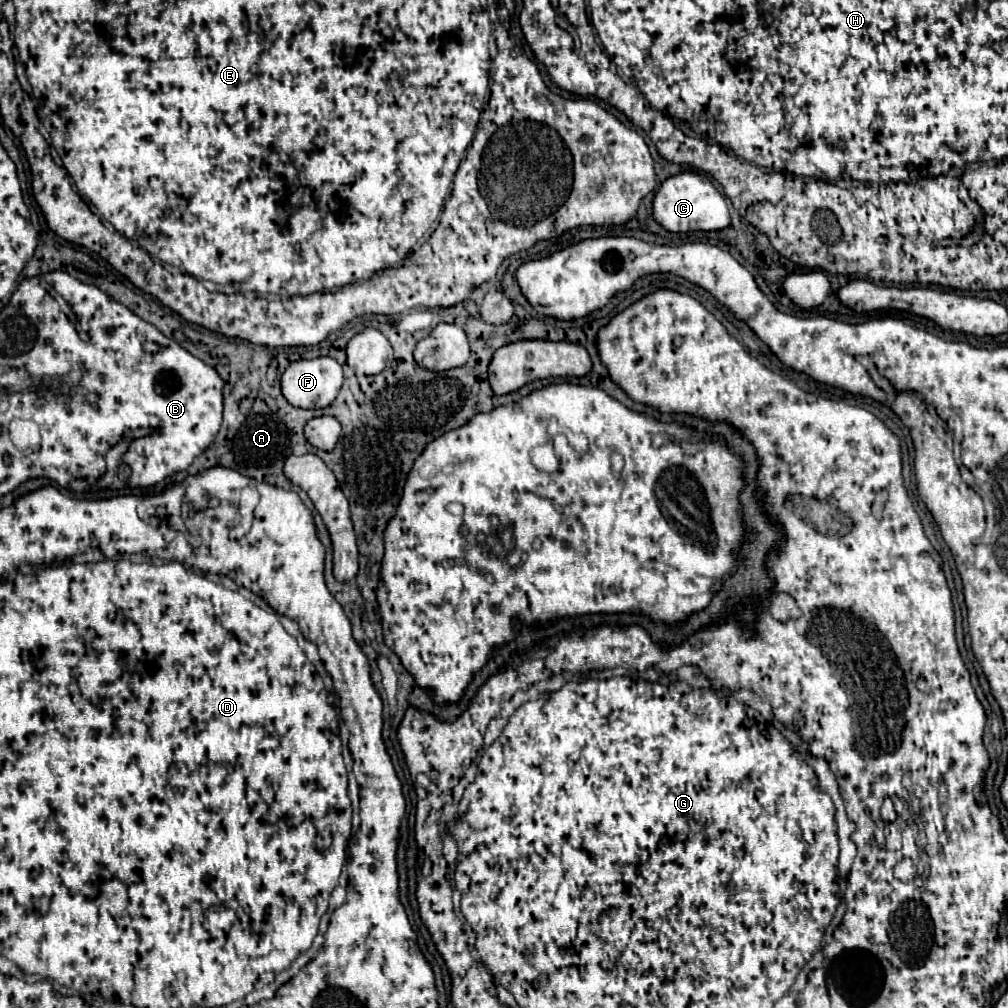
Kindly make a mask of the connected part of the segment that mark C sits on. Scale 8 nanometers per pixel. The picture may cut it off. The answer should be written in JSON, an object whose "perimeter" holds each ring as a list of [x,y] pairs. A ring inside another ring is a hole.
{"perimeter":[[[680,172],[662,182],[654,196],[654,220],[668,232],[690,232],[690,230],[724,230],[730,226],[728,206],[724,196],[714,188],[708,176],[696,172]]]}

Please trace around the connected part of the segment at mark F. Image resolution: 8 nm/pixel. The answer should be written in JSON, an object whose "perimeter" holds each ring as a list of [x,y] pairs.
{"perimeter":[[[334,358],[292,362],[282,376],[282,394],[296,408],[326,408],[342,386],[342,366]]]}

